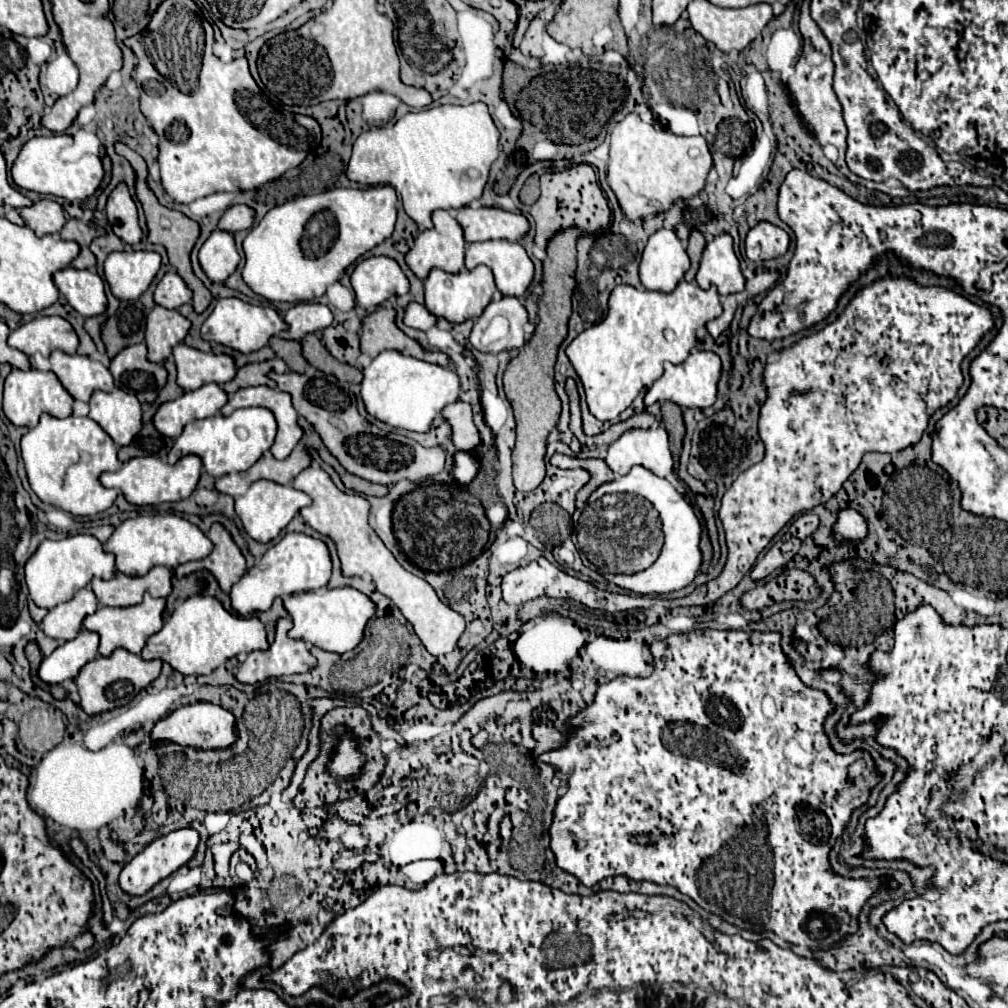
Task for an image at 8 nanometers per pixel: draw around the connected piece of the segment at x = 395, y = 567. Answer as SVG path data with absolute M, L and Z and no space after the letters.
M318 464L302 470L294 478L292 486L296 490L306 492L312 498L312 504L308 508L302 508L300 514L310 528L314 528L316 532L334 540L338 558L340 558L340 566L342 566L342 576L370 574L374 578L376 588L398 606L398 610L412 624L414 632L418 634L418 638L422 640L422 644L426 646L426 650L430 654L440 656L440 654L452 652L458 638L464 632L462 616L458 612L454 612L452 608L448 608L426 580L410 574L408 570L404 570L398 564L394 554L384 546L384 542L368 526L370 502L358 494L340 492L336 488L336 484L330 480L330 476Z

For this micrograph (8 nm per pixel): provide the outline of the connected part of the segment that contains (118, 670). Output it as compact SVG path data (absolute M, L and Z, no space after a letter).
M124 648L114 650L112 656L108 658L98 656L90 664L86 664L76 678L76 686L80 692L80 706L88 716L126 706L142 688L146 688L160 676L160 670L162 660L144 660L142 656L126 652Z

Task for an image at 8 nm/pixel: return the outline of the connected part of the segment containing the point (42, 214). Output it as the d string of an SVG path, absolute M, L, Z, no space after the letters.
M40 200L40 202L32 204L30 208L22 208L20 216L24 218L26 226L32 228L38 236L56 234L62 230L62 226L66 222L62 206L52 200Z

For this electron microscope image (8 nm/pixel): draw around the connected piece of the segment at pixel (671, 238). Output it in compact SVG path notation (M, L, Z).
M672 230L650 236L640 262L640 280L648 290L672 292L688 268L690 258Z

